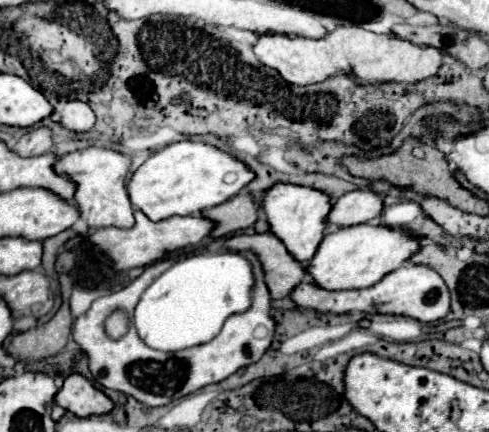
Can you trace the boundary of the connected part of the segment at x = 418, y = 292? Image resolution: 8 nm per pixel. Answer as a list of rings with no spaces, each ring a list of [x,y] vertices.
[[[401,266],[377,284],[363,288],[363,290],[339,290],[339,292],[329,292],[313,282],[303,282],[295,292],[291,292],[291,300],[299,308],[311,308],[317,312],[331,312],[331,314],[345,314],[345,312],[367,312],[367,314],[399,314],[399,316],[409,316],[419,322],[435,322],[445,318],[449,312],[449,290],[443,282],[443,278],[427,266]]]

